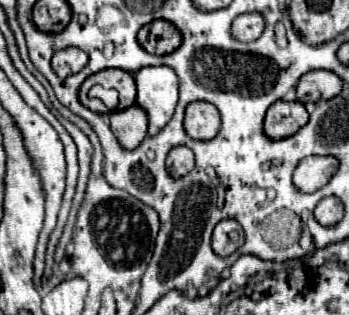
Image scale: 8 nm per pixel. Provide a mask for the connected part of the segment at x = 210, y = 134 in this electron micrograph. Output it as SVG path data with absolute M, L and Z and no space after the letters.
M192 102L186 106L184 130L194 140L212 140L220 130L220 112L210 102Z

